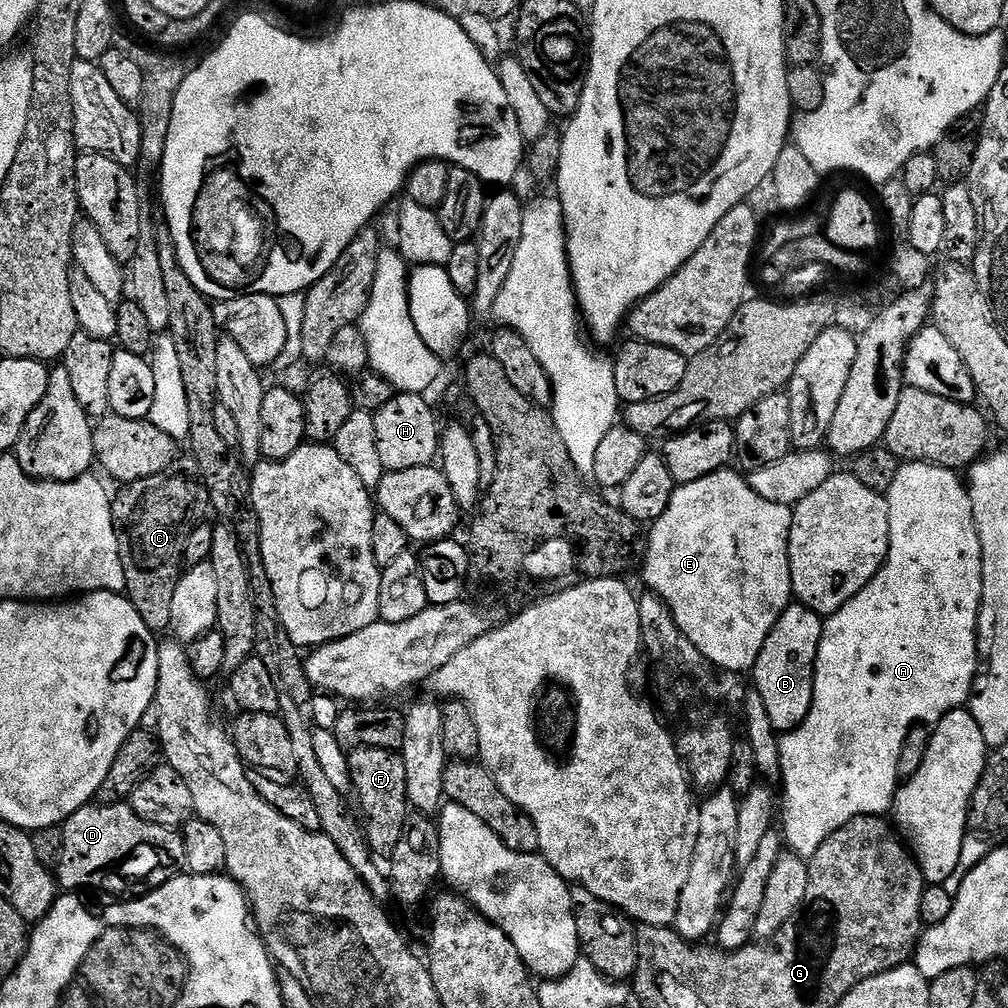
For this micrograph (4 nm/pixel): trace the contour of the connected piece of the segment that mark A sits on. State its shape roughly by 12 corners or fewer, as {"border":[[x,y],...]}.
{"border":[[901,463],[890,546],[779,737],[782,839],[884,816],[906,734],[981,667],[955,471]]}

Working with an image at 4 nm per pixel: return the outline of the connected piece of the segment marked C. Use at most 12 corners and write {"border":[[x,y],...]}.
{"border":[[198,462],[115,493],[129,602],[157,634],[209,515]]}

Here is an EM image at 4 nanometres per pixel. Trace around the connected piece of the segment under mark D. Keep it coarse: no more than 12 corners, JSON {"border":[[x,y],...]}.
{"border":[[93,802],[62,825],[54,875],[92,888],[156,863],[185,871],[177,829],[131,803]]}

